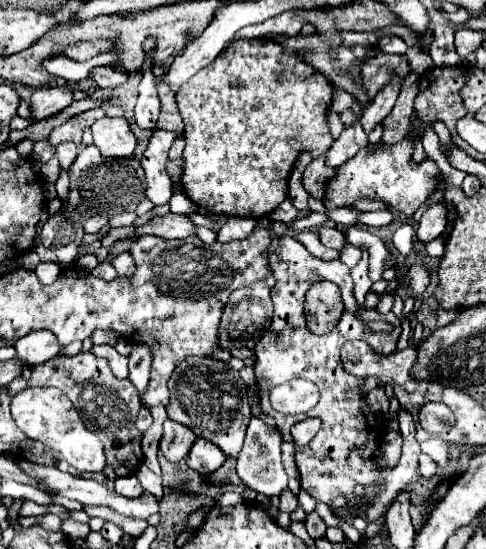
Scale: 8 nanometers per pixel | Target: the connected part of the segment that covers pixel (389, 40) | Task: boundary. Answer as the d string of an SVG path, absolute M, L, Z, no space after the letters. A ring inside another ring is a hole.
M384 35L380 39L380 49L384 53L406 53L408 45L400 37L396 37L396 35Z

